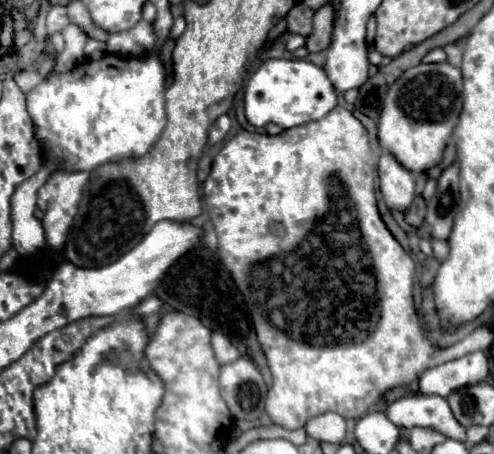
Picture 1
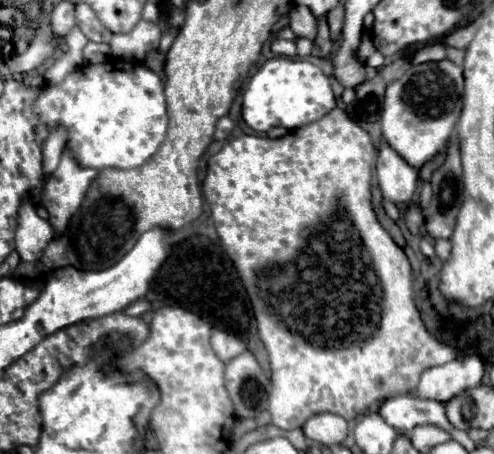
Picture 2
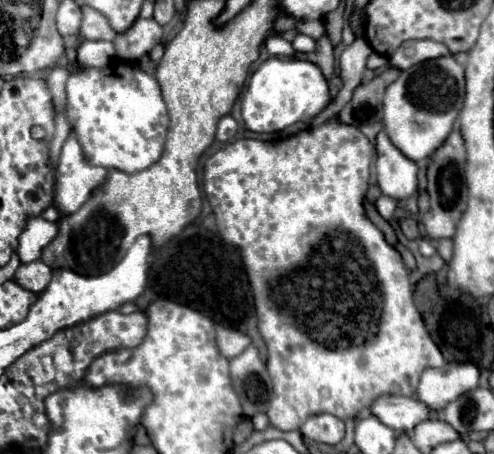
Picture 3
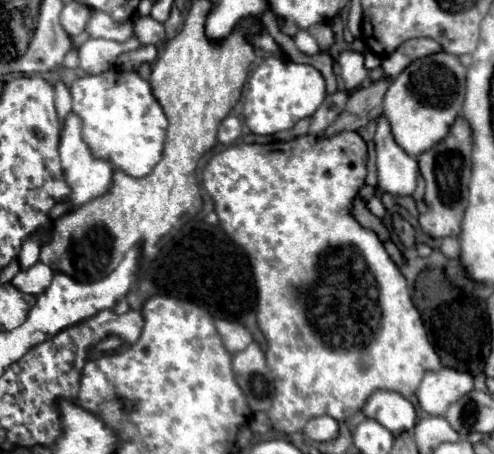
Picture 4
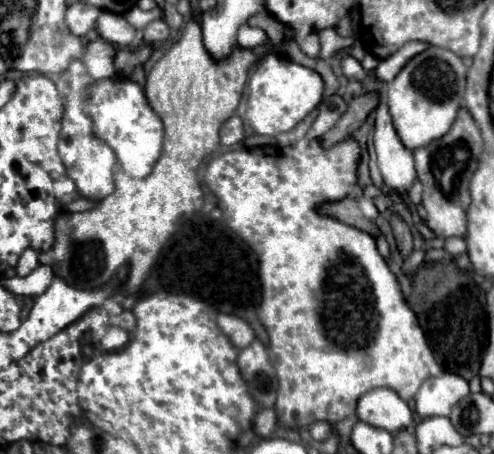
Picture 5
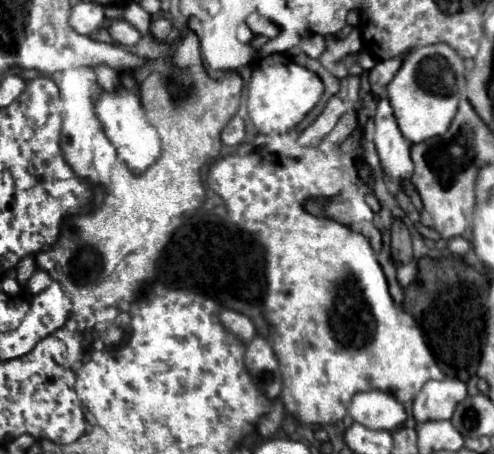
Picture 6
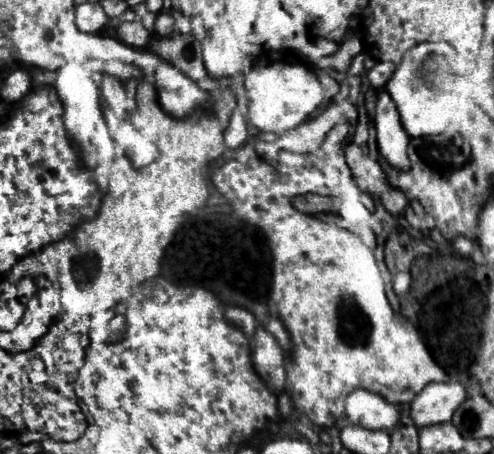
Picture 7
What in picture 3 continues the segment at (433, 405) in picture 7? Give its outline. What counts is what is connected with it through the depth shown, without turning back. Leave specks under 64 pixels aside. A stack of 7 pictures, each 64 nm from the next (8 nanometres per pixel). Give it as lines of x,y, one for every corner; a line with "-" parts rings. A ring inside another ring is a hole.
450,362
444,368
426,368
418,386
418,400
436,412
442,412
446,404
476,388
478,376
478,368
470,362

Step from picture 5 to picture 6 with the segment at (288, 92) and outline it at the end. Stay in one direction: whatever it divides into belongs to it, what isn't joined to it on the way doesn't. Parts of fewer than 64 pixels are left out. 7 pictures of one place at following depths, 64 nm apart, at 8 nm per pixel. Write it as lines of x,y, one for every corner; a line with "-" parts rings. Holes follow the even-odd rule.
264,60
252,72
248,84
248,116
260,134
284,134
304,120
304,116
322,98
324,84
308,68
296,62
270,62

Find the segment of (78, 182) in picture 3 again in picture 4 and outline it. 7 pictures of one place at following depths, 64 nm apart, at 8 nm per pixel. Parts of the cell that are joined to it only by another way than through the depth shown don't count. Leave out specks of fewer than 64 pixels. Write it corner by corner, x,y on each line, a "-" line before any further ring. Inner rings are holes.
68,114
66,122
62,126
62,134
60,134
60,162
62,162
62,172
64,178
68,180
72,194
70,194
70,202
76,206
82,206
102,194
106,194
112,186
112,176
118,170
116,166
112,166
106,158
98,158
92,154
90,146
84,142
82,138
82,122
76,114

